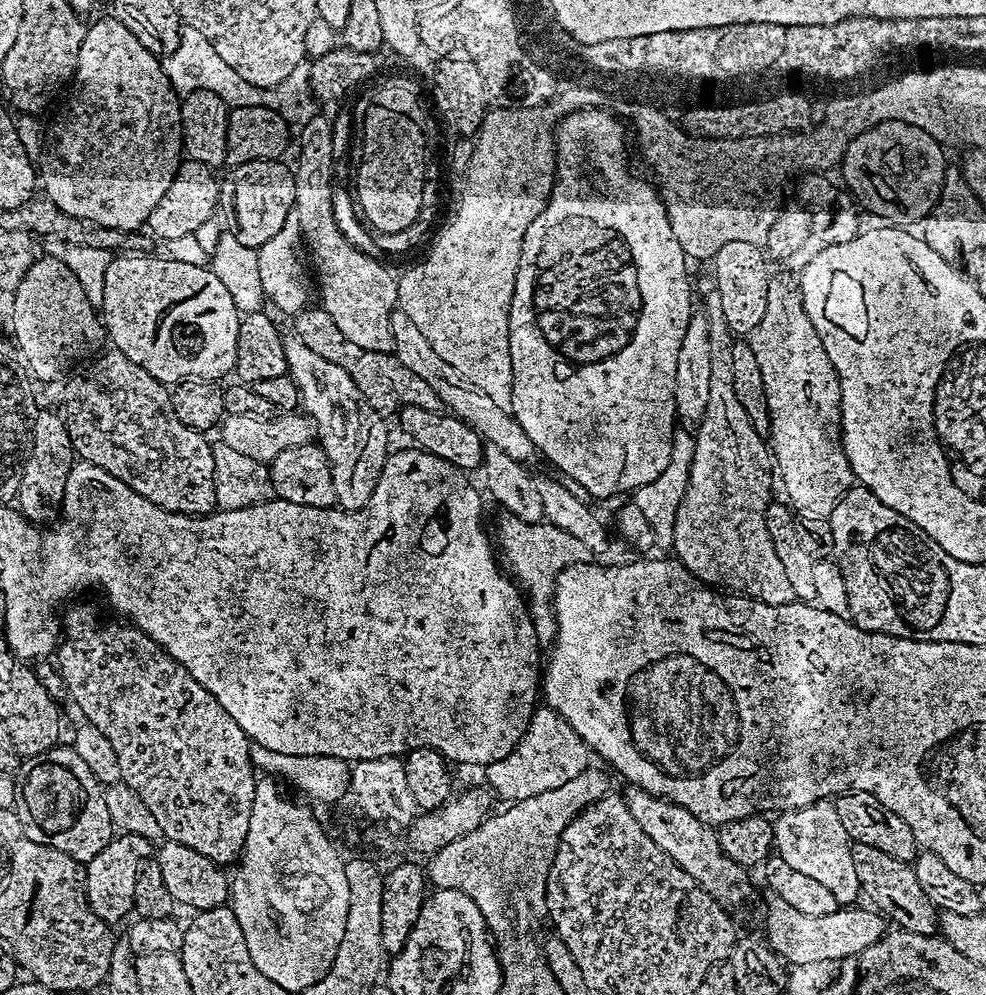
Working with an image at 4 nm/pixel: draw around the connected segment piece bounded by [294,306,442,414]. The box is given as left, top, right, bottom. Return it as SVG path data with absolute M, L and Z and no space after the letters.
M323 306L304 308L295 313L294 320L296 320L294 331L298 334L298 338L302 338L302 342L306 342L310 350L322 354L322 358L342 366L346 374L354 378L354 386L362 390L366 402L370 402L374 410L378 410L381 414L389 414L388 412L396 414L405 404L422 406L426 410L441 410L442 405L438 394L430 388L429 383L423 378L418 378L414 370L402 366L400 359L392 352L375 352L358 346L358 342L350 342L346 334L342 334L342 330L334 326L334 318L330 318L330 314Z

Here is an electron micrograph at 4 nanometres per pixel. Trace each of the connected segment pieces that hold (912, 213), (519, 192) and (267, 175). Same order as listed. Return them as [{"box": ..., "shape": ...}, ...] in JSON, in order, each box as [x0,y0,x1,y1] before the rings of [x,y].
[{"box":[843,120,946,222],"shape":[[[885,120],[883,124],[871,125],[857,136],[851,137],[843,149],[843,183],[861,201],[864,199],[868,203],[870,211],[885,216],[888,219],[885,221],[904,222],[904,219],[912,220],[915,216],[923,218],[936,207],[940,185],[943,184],[946,175],[944,152],[940,148],[943,148],[941,141],[935,140],[933,136],[926,134],[921,128],[914,127],[913,124],[903,124],[900,120]]]},{"box":[398,102,557,411],"shape":[[[545,102],[539,108],[498,108],[493,107],[488,115],[484,117],[484,122],[480,126],[478,135],[475,137],[473,150],[473,160],[470,162],[466,190],[460,201],[454,204],[456,213],[452,216],[452,221],[441,230],[436,236],[436,241],[432,244],[432,249],[428,252],[428,257],[421,264],[416,264],[413,268],[408,268],[403,273],[399,273],[398,279],[398,301],[399,311],[410,314],[410,318],[418,325],[418,330],[426,337],[426,342],[434,346],[434,350],[454,370],[466,374],[478,390],[483,390],[502,410],[512,411],[512,391],[514,390],[514,370],[512,369],[512,359],[510,358],[510,338],[508,337],[508,311],[510,302],[514,294],[514,282],[518,274],[518,262],[522,254],[522,242],[526,238],[526,230],[530,230],[530,222],[538,218],[538,214],[544,211],[546,202],[550,198],[553,186],[556,185],[556,146],[554,143],[554,125],[557,123],[555,103]]]},{"box":[219,160,296,249],"shape":[[[255,160],[237,164],[228,177],[223,177],[220,185],[219,211],[229,220],[231,231],[235,232],[242,246],[260,249],[270,242],[282,222],[296,206],[296,177],[293,169],[280,160]]]}]

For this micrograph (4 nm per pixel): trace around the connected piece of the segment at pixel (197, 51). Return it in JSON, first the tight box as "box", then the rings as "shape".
{"box":[163,28,266,109],"shape":[[[188,28],[181,35],[178,50],[167,53],[163,57],[164,73],[172,84],[172,89],[178,94],[197,92],[198,90],[210,90],[222,98],[229,109],[241,108],[242,106],[258,106],[264,104],[266,98],[265,89],[258,86],[250,86],[250,82],[244,81],[238,75],[238,70],[234,66],[229,66],[220,57],[218,50],[198,30]]]}

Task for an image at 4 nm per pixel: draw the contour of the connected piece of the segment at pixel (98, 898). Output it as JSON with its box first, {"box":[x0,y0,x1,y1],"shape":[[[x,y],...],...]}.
{"box":[83,833,150,926],"shape":[[[119,833],[115,835],[101,853],[96,854],[85,865],[83,881],[88,905],[104,923],[114,926],[115,923],[131,915],[134,907],[134,888],[144,859],[149,857],[150,842],[140,835]]]}

